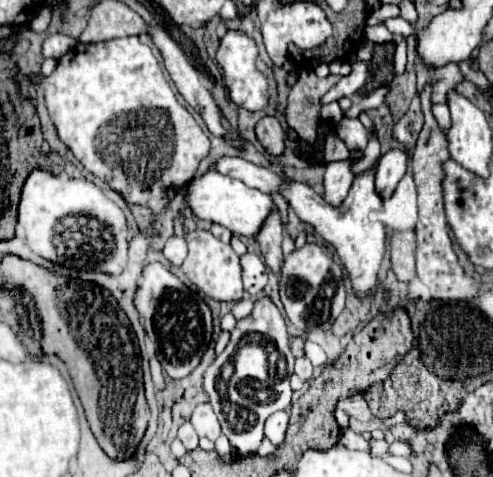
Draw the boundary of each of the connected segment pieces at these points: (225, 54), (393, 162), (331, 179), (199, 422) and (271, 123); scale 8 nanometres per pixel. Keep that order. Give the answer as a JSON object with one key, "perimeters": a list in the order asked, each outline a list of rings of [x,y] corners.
{"perimeters":[[[[227,30],[225,36],[221,38],[221,42],[217,46],[217,54],[215,54],[215,62],[223,72],[223,82],[227,86],[231,102],[239,108],[249,110],[249,112],[263,110],[271,98],[269,96],[269,80],[255,66],[257,56],[259,56],[259,48],[257,48],[255,40],[243,30]]],[[[393,148],[381,156],[375,176],[375,188],[383,198],[389,198],[395,192],[399,180],[409,168],[409,158],[411,156],[405,148]]],[[[351,150],[347,160],[327,164],[327,170],[325,170],[325,200],[329,204],[339,206],[343,202],[343,198],[347,196],[351,182],[353,182],[351,166],[361,156],[363,156],[361,150]]],[[[209,402],[199,404],[199,406],[193,410],[191,424],[193,424],[193,428],[197,430],[199,436],[205,436],[205,438],[209,438],[209,440],[213,440],[213,442],[221,436],[219,420],[215,418],[215,412],[211,410],[211,404],[209,404]]],[[[263,116],[255,126],[255,134],[269,154],[281,156],[285,152],[285,132],[277,116]]]]}

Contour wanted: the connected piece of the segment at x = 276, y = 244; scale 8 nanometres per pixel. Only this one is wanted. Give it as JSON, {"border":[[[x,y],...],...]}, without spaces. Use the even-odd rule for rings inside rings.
{"border":[[[277,208],[271,210],[271,214],[267,214],[267,222],[263,222],[263,230],[259,230],[259,234],[257,234],[257,242],[261,246],[267,266],[271,266],[273,272],[279,272],[281,262],[283,262],[283,254],[281,254],[283,222],[279,218]]]}

